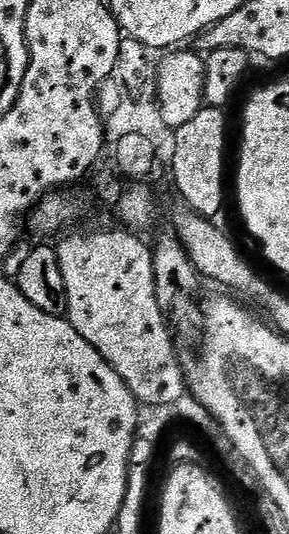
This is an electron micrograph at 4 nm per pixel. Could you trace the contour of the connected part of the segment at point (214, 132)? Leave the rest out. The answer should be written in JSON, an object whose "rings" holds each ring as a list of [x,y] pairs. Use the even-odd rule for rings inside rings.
{"rings":[[[205,108],[194,116],[194,120],[189,120],[182,124],[174,132],[176,147],[172,150],[172,178],[176,181],[176,190],[184,197],[184,202],[189,211],[200,214],[209,220],[215,219],[216,213],[224,206],[224,137],[228,134],[228,122],[224,119],[224,110],[213,110]]]}

